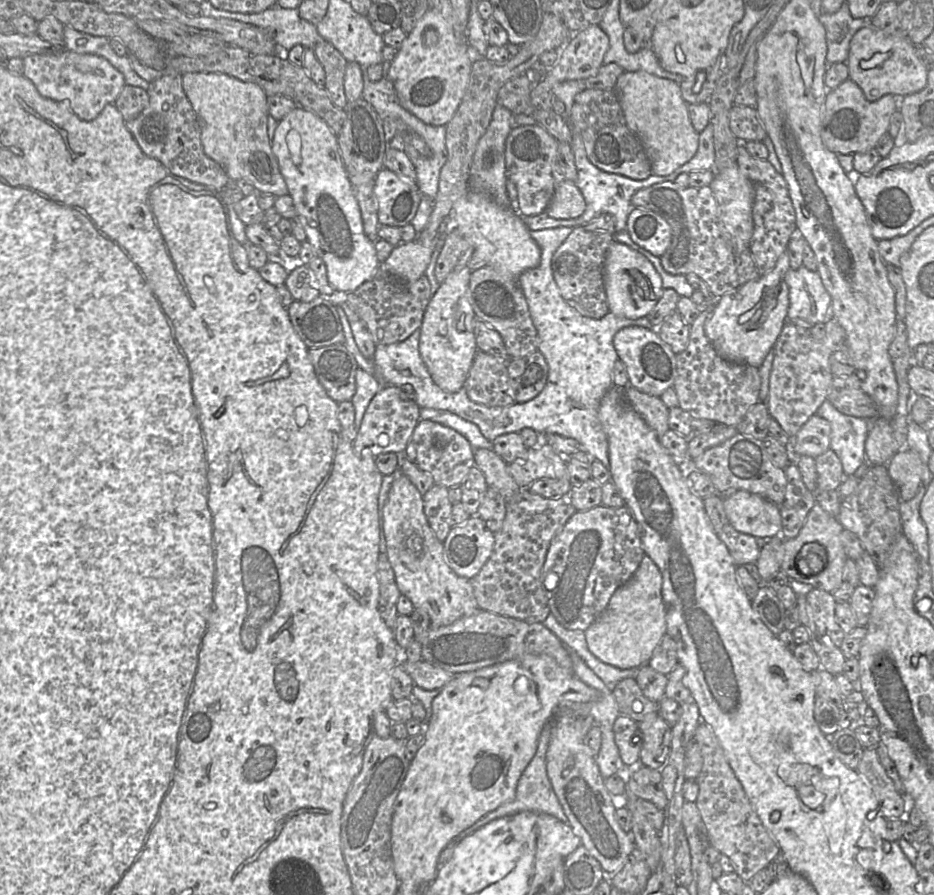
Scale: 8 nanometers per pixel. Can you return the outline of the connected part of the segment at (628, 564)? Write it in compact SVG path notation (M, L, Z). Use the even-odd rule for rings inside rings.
M600 504L589 510L576 511L552 539L543 565L550 613L564 628L585 632L604 611L616 589L634 575L644 554L641 529L628 506L612 508Z

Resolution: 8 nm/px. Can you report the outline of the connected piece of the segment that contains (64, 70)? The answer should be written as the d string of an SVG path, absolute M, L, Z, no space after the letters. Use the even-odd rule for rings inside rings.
M62 49L54 54L34 54L23 58L24 76L32 81L45 98L67 103L80 119L96 119L103 109L113 104L126 85L122 73L103 57L79 54Z

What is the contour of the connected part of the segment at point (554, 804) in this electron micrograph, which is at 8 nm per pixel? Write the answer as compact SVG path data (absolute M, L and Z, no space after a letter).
M549 721L544 726L540 734L537 744L537 749L533 758L531 759L531 761L529 762L529 764L527 765L527 767L525 768L525 770L523 771L523 773L521 774L518 780L515 798L510 802L502 804L495 810L491 811L490 813L482 817L472 826L461 832L460 835L456 837L456 841L470 835L471 833L473 833L483 825L487 824L488 822L491 822L492 820L510 816L521 811L531 811L531 812L549 814L556 817L557 819L559 819L564 823L569 822L552 788L546 770L546 752L551 736L551 731L552 731L552 721Z

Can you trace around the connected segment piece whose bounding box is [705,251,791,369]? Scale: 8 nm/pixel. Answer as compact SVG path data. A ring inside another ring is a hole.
M785 251L771 271L718 298L705 324L705 334L720 357L760 368L788 320L789 288L785 274L789 269L789 256Z

